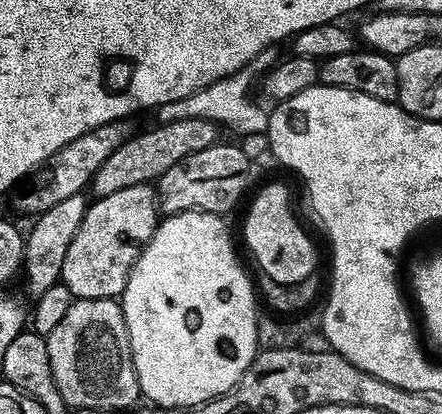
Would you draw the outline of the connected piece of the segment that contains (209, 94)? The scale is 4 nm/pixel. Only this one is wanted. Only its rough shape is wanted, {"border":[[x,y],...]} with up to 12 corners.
{"border":[[261,51],[212,85],[157,108],[158,123],[196,117],[265,136],[270,111],[250,100],[280,55]]}

